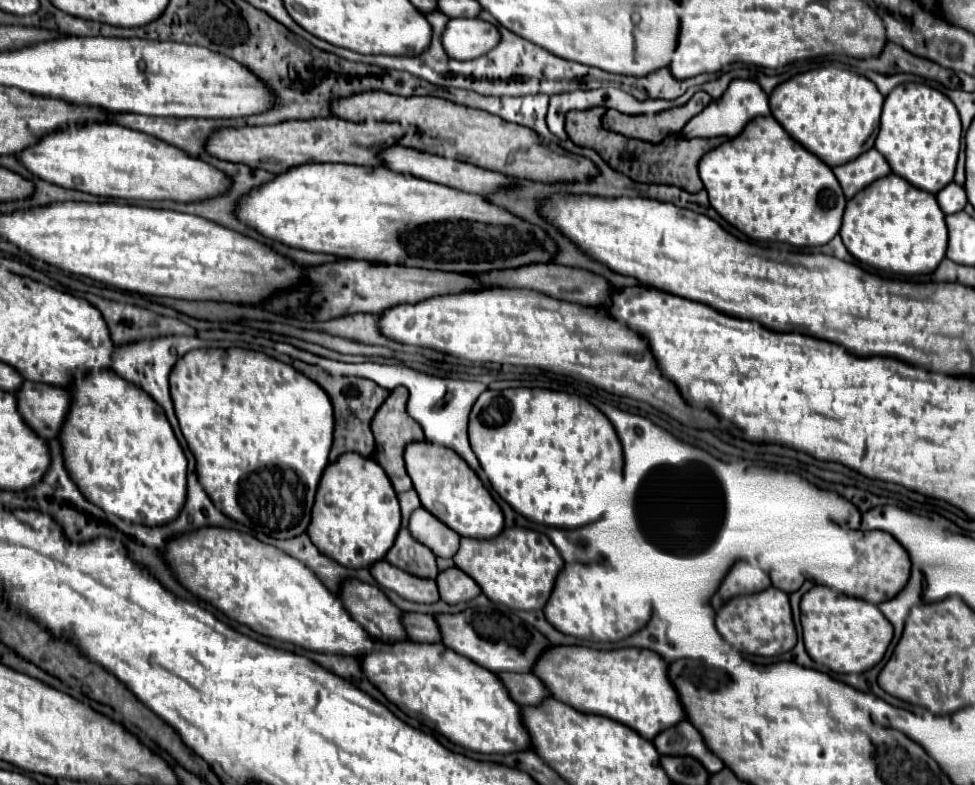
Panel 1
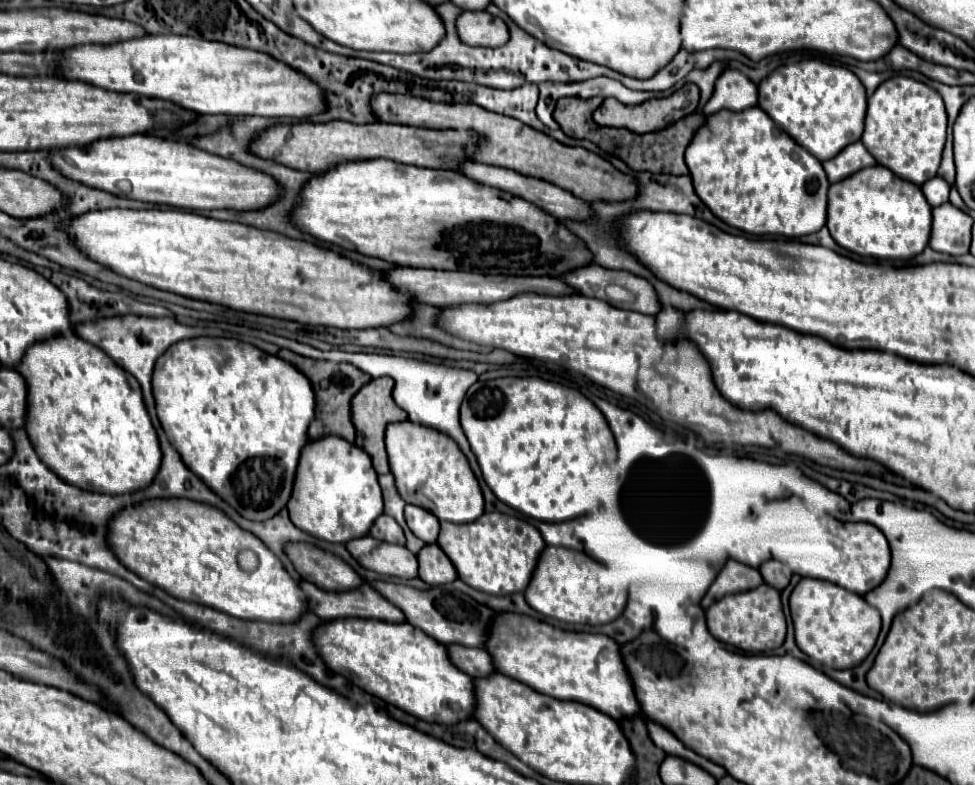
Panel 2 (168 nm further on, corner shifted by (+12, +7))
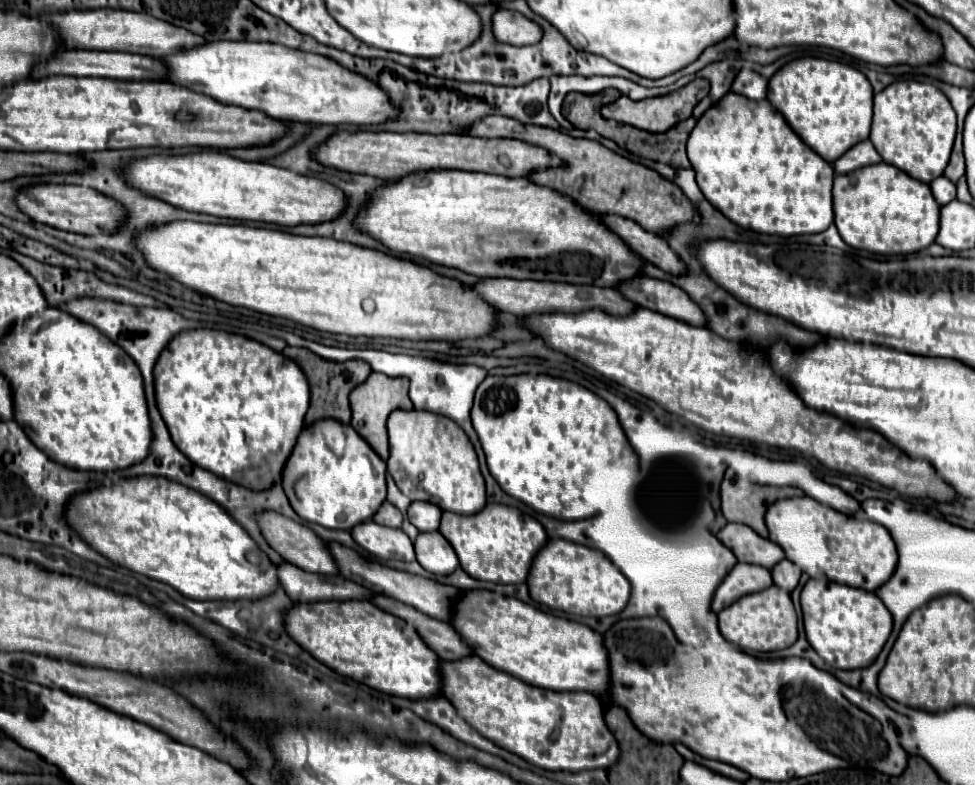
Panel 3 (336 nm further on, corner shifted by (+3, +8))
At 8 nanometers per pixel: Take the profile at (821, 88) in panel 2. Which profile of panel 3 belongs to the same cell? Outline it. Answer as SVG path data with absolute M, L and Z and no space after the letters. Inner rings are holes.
M802 57L786 63L770 77L768 83L768 101L784 115L796 135L800 135L810 149L818 151L818 155L830 163L862 139L868 139L873 97L872 85L864 73L848 65L816 57Z

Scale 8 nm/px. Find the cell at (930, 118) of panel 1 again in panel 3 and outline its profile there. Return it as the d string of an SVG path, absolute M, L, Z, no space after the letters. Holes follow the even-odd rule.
M896 81L874 95L874 121L870 141L882 159L910 177L930 183L940 177L948 165L956 137L956 113L948 97L930 83Z

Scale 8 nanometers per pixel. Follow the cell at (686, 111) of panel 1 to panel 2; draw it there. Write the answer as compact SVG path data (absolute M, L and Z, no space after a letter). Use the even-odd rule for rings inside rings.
M685 84L683 88L679 88L677 92L673 92L669 98L659 98L659 100L649 100L637 106L625 106L619 100L607 98L595 112L593 112L593 120L599 126L613 126L613 128L627 128L635 134L647 134L647 132L657 132L667 128L669 124L681 120L687 114L693 114L695 108L699 104L699 88L695 84Z

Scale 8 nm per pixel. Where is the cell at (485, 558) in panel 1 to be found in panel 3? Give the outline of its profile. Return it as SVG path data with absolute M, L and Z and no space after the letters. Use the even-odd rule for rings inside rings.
M490 503L478 515L442 515L438 529L454 547L460 567L478 581L520 585L526 581L534 555L546 545L544 527L530 515L498 503Z

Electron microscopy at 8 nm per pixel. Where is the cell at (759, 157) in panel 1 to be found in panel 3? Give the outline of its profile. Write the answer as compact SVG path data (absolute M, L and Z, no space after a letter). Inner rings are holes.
M728 93L714 107L710 107L696 123L688 139L688 159L696 171L696 183L706 199L720 209L736 225L766 233L766 235L804 235L822 233L832 225L832 181L834 169L818 153L814 153L790 129L786 119L770 107L770 103L742 99L742 95Z

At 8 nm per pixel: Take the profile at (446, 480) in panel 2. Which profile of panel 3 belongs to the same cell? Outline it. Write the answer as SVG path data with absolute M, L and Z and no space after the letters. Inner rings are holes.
M394 411L388 419L388 473L412 501L438 505L442 511L474 515L486 505L486 485L476 451L466 433L448 417L428 411Z

